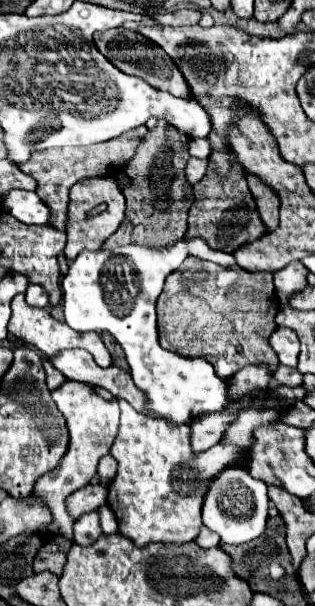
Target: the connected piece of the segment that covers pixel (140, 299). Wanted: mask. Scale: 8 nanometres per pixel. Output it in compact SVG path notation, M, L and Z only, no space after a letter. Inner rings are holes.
M181 239L169 249L145 249L141 245L125 245L113 251L81 251L71 263L63 277L63 301L65 301L65 323L75 331L97 331L111 333L125 351L131 377L135 385L147 395L147 405L159 417L169 419L177 425L185 425L193 415L213 413L225 409L231 403L243 407L237 421L229 427L229 433L221 443L233 443L249 447L253 443L253 429L261 425L273 425L289 411L289 407L261 409L267 395L243 395L237 401L227 399L227 381L221 381L213 365L203 359L185 359L173 351L165 351L159 345L157 323L155 323L155 301L163 291L165 277L173 273L189 255L213 261L225 269L235 267L235 259L229 253L209 249L201 239Z

